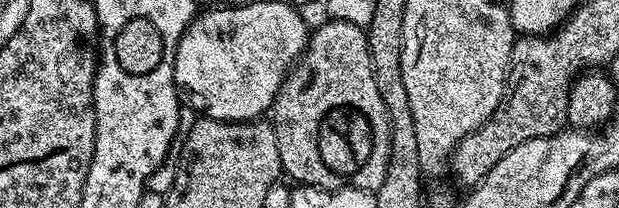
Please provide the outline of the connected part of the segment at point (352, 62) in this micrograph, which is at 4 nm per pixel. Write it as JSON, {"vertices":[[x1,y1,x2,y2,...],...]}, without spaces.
{"vertices":[[324,20,320,27,313,29,308,35,308,44,303,54,296,59,293,67,284,78,282,88,274,100,270,111,270,121,274,128,274,136,278,136,278,156,280,168,285,175,293,178,293,183,302,186,319,186,321,190,338,190,341,186,353,186,359,190,377,191,386,180,386,168,390,164,390,120,386,112,386,104,382,104,382,96,378,96,378,84,374,84,374,68,370,64,370,48,365,27,346,24,346,20]]}

